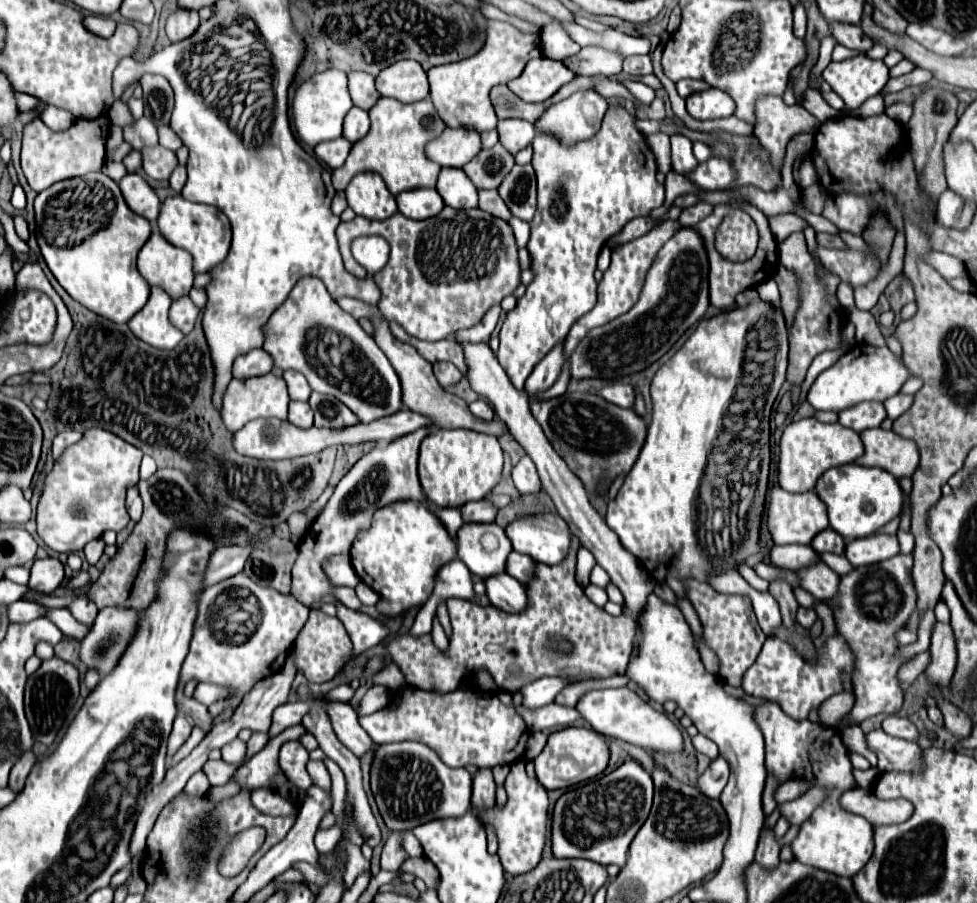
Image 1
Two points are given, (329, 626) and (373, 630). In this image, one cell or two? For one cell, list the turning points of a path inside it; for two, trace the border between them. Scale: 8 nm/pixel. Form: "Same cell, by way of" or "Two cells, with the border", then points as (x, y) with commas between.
Two cells, with the border (335, 616), (344, 624), (345, 630), (348, 632), (349, 638), (351, 639), (352, 658)

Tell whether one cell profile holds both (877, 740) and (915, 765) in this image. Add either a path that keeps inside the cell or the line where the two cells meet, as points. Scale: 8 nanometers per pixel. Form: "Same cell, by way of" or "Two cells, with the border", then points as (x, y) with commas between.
Same cell, by way of (908, 765)

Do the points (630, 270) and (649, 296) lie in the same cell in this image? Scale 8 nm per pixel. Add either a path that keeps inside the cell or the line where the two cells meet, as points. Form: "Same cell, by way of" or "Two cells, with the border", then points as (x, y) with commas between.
Two cells, with the border (617, 319), (620, 315), (631, 311), (632, 307), (636, 304), (646, 273), (652, 266), (654, 257), (656, 257), (662, 247)

